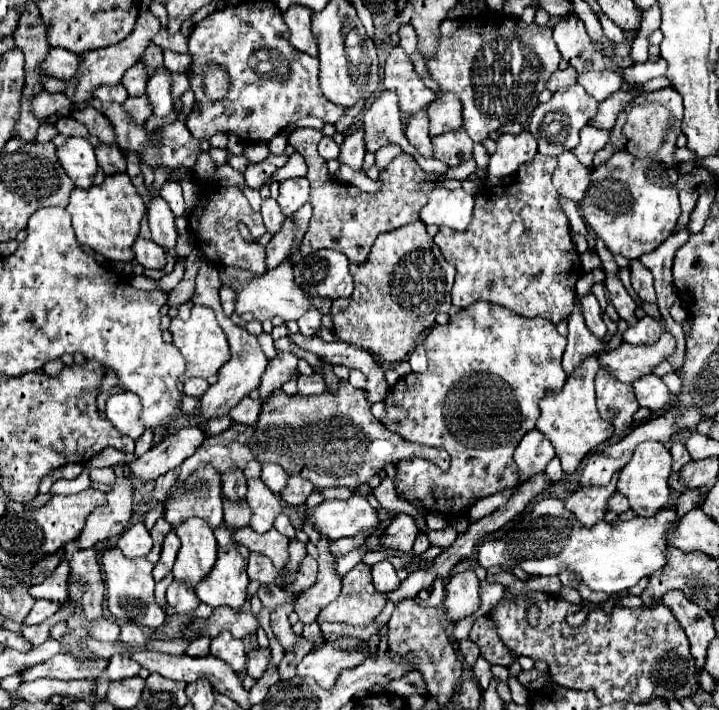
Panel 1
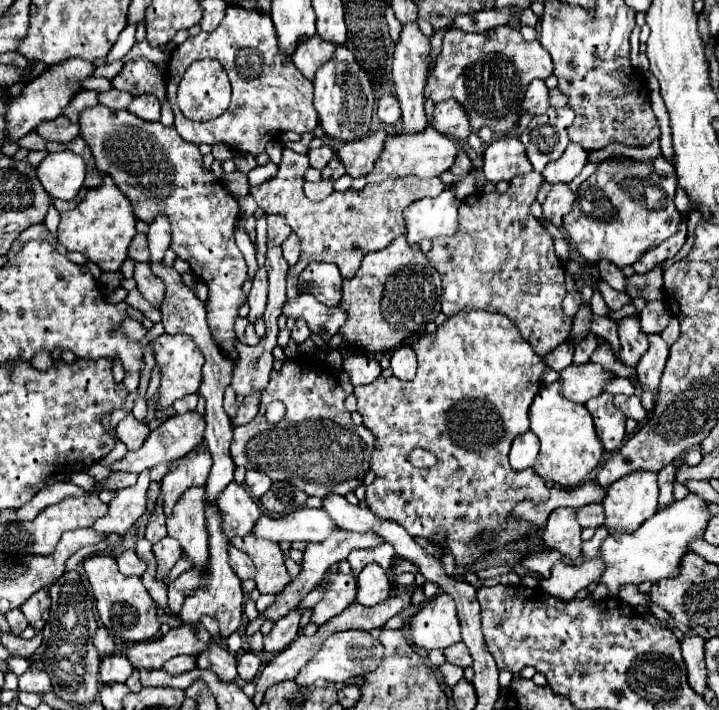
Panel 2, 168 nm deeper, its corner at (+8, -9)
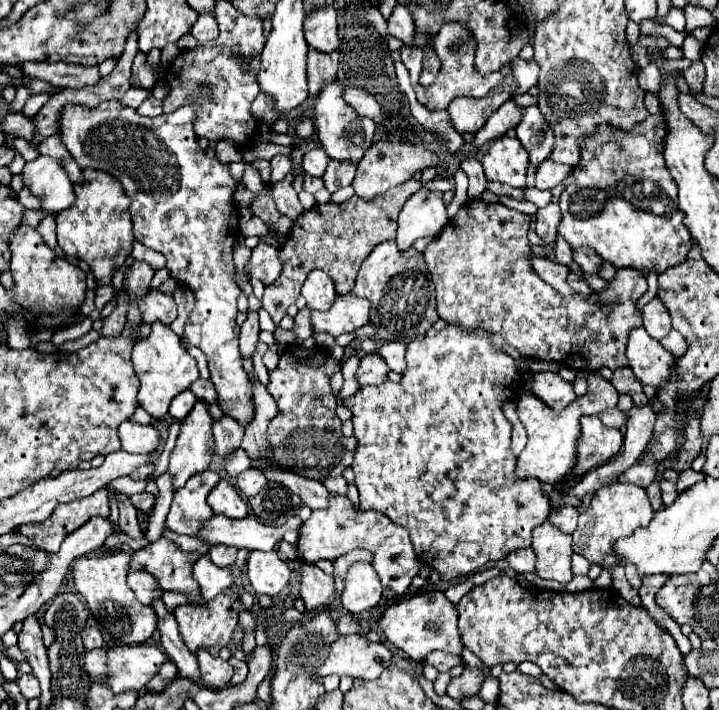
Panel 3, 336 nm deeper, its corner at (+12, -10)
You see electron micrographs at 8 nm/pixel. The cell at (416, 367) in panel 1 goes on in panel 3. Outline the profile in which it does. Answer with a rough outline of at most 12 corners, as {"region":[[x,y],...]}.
{"region":[[402,342],[384,344],[378,354],[394,372],[404,372]]}

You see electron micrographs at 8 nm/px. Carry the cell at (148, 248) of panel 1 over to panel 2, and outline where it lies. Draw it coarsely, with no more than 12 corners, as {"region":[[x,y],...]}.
{"region":[[136,261],[134,279],[154,307],[164,299],[164,283]]}

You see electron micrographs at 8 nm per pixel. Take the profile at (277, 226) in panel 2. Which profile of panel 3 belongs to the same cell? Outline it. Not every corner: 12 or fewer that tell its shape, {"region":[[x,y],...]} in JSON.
{"region":[[260,242],[244,268],[264,286],[280,276],[278,248]]}

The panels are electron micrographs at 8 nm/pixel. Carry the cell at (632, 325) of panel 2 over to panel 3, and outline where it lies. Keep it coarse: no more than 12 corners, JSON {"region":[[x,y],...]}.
{"region":[[644,328],[630,334],[630,368],[642,384],[662,386],[676,358]]}

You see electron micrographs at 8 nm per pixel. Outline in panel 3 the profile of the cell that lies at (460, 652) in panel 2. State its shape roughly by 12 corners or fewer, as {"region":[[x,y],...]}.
{"region":[[432,652],[424,664],[438,672],[448,672],[460,666],[462,658],[448,652]]}

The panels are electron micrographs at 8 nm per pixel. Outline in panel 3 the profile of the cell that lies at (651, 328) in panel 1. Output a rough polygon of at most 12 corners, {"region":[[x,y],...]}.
{"region":[[658,298],[642,308],[644,328],[656,340],[672,330],[668,310]]}

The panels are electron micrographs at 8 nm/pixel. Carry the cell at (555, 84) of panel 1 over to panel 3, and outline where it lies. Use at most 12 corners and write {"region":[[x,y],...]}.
{"region":[[512,100],[488,116],[474,134],[472,146],[482,148],[520,122],[522,108]]}

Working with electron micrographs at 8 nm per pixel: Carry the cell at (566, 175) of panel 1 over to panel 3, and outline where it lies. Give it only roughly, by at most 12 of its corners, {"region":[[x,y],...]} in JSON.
{"region":[[558,204],[536,214],[536,234],[552,244],[562,214]]}

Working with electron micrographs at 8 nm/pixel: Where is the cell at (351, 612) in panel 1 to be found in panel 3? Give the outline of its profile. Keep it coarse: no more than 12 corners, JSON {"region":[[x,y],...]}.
{"region":[[300,562],[300,598],[308,612],[336,600],[334,578]]}

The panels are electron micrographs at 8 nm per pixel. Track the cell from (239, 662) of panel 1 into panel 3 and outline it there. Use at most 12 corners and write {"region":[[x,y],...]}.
{"region":[[202,648],[196,652],[200,682],[222,690],[234,670]]}

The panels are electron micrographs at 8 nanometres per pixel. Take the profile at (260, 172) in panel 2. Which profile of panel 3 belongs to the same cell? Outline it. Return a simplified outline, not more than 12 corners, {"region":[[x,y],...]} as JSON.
{"region":[[284,154],[270,160],[272,184],[284,176],[302,174],[302,168],[292,166],[292,156]]}

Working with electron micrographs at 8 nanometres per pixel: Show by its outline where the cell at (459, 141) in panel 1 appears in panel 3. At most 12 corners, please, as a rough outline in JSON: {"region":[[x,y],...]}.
{"region":[[376,142],[358,164],[354,194],[372,200],[438,164],[424,146]]}

